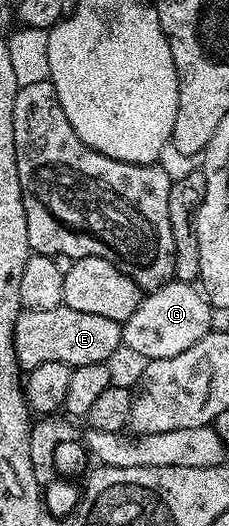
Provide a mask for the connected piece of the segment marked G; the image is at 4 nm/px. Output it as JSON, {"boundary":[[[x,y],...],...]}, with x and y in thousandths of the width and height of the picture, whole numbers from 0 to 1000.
{"boundary":[[[747,532],[624,567],[638,568],[533,612],[533,658],[607,673],[620,684],[786,677],[926,625],[926,584],[860,542]]]}

